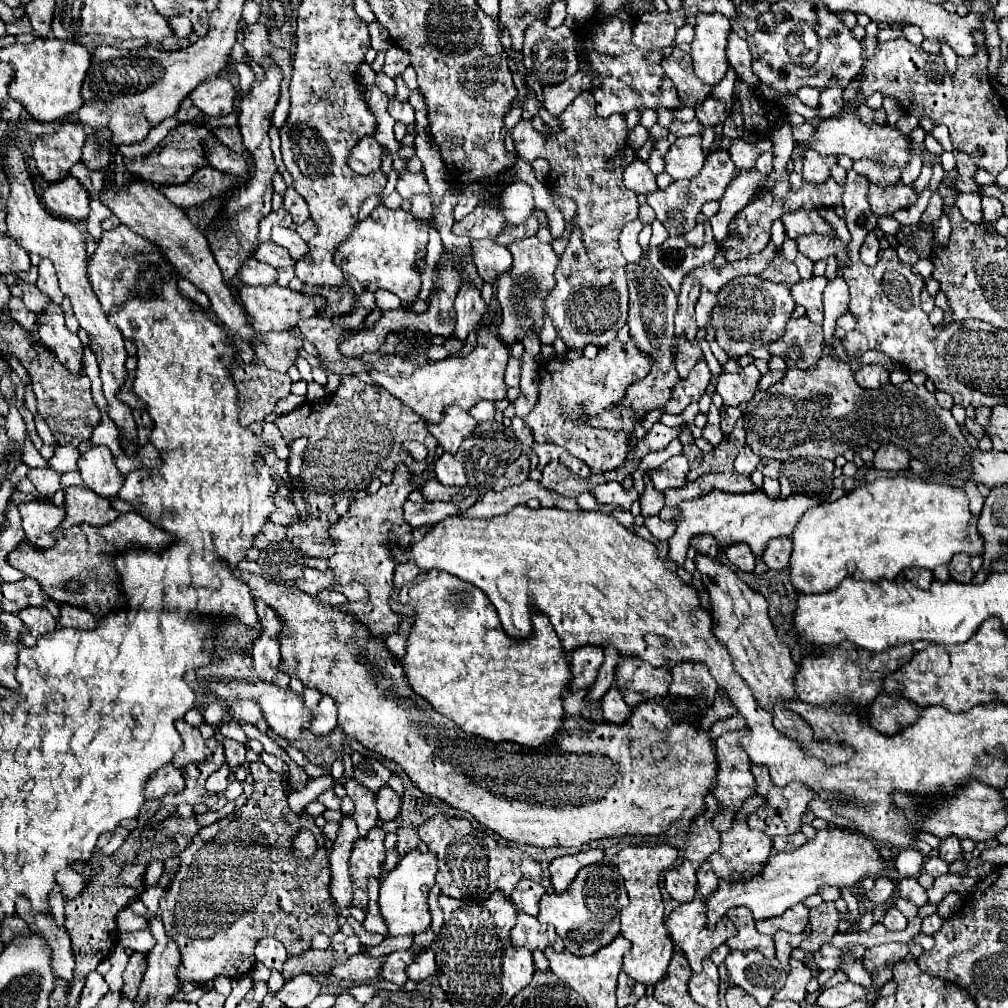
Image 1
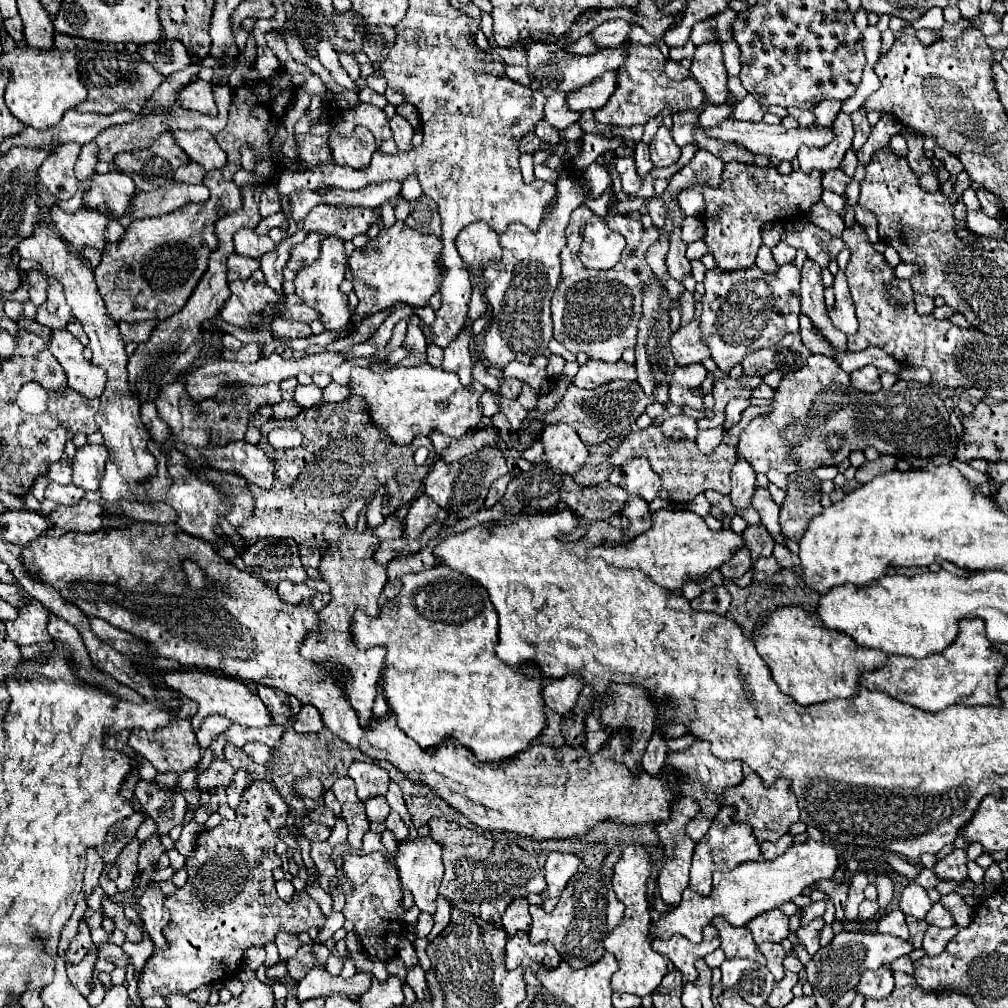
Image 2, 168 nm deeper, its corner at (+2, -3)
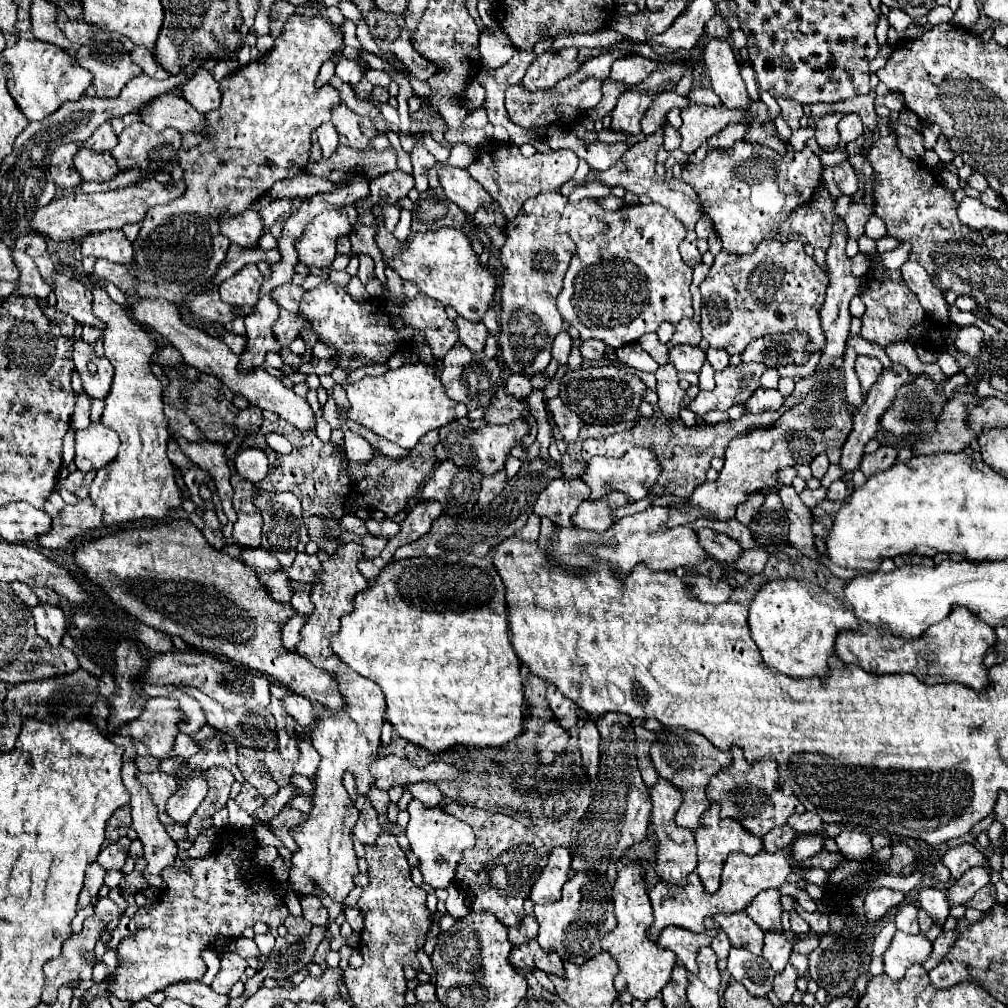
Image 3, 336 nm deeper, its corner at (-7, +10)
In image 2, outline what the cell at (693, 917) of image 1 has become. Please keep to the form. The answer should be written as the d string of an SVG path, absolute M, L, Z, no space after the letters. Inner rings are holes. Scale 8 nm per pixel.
M676 934L670 940L662 940L662 938L654 938L652 940L652 948L660 954L666 954L670 958L670 962L682 972L684 982L692 982L698 976L698 970L694 966L694 962L698 958L704 958L706 954L710 954L716 948L716 940L712 942L700 942L700 944L692 944L688 938Z

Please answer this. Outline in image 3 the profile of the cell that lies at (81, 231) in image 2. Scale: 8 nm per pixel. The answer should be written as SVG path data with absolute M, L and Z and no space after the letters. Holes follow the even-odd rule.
M103 231L93 233L81 239L81 253L83 257L91 255L95 259L107 259L111 263L131 263L133 247L123 235L123 231Z

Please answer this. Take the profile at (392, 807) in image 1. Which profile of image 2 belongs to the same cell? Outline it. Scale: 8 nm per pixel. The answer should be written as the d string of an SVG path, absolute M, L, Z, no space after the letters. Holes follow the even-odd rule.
M374 796L372 800L364 802L366 806L366 816L370 822L384 822L386 816L390 814L390 806L384 796Z

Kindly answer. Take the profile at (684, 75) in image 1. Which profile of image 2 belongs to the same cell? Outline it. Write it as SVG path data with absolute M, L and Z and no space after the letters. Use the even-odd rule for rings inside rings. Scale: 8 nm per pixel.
M672 58L666 60L664 72L666 72L668 78L672 78L672 80L684 80L684 78L690 78L690 76L692 76L692 72L690 72L688 68L684 68L680 62L676 62L676 60L672 60Z

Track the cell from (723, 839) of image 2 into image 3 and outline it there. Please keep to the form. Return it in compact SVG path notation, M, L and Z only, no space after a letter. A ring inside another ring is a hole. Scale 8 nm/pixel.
M711 803L711 807L703 813L699 821L699 829L695 831L695 843L697 843L697 853L699 853L697 873L707 893L715 893L719 889L719 877L721 877L723 863L729 853L741 851L747 855L757 855L763 849L763 841L755 835L749 835L735 819L719 819L719 807L715 803Z

